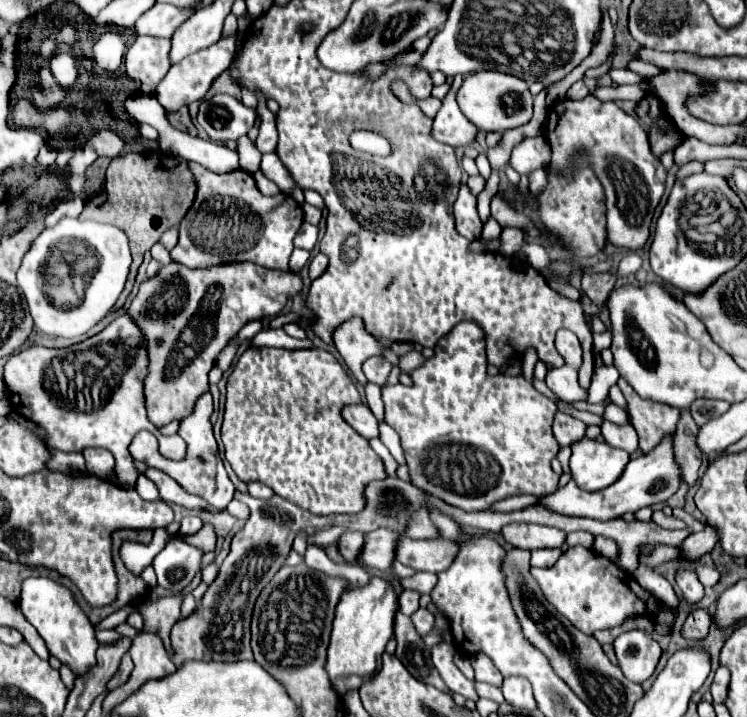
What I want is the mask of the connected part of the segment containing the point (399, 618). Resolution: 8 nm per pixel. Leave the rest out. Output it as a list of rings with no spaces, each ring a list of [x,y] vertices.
[[[396,612],[394,618],[394,640],[396,644],[396,658],[408,668],[408,672],[424,684],[436,686],[442,692],[448,692],[446,684],[442,682],[438,670],[432,666],[430,650],[416,632],[412,620],[402,612]]]

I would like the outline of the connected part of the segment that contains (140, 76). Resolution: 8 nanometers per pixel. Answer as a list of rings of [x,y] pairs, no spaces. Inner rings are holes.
[[[138,36],[136,42],[126,50],[124,54],[126,74],[136,82],[136,88],[142,94],[152,96],[160,80],[170,70],[168,50],[170,40],[152,36]]]

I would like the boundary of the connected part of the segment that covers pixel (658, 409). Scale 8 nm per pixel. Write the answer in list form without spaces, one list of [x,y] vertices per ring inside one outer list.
[[[618,380],[618,386],[630,406],[630,422],[638,432],[640,450],[652,452],[664,438],[672,436],[680,420],[681,410],[665,404],[642,400],[626,380]]]

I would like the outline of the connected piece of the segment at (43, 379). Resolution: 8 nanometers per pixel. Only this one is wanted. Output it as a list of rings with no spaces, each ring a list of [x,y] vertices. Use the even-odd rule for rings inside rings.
[[[120,316],[120,334],[118,334],[118,342],[116,342],[116,354],[114,358],[120,358],[118,362],[118,374],[114,376],[108,376],[108,378],[114,378],[112,380],[112,386],[110,386],[110,398],[102,404],[102,400],[98,398],[100,404],[96,404],[96,400],[90,396],[84,394],[82,388],[76,386],[76,380],[74,380],[74,372],[64,372],[64,370],[74,370],[72,366],[68,366],[66,358],[76,358],[78,356],[78,346],[72,346],[72,348],[64,348],[64,350],[58,350],[58,348],[46,348],[46,346],[28,346],[16,354],[12,354],[4,366],[4,384],[8,388],[8,394],[10,394],[10,402],[12,402],[12,408],[16,414],[20,414],[22,418],[30,420],[30,422],[36,422],[36,426],[40,426],[44,432],[46,432],[46,442],[50,446],[56,446],[56,450],[64,450],[64,452],[82,452],[90,446],[100,446],[100,448],[108,448],[115,457],[114,470],[118,474],[118,482],[122,482],[119,485],[123,489],[132,490],[136,486],[136,478],[138,478],[138,472],[132,464],[132,456],[128,452],[128,446],[132,442],[132,438],[136,436],[136,432],[140,432],[142,428],[146,430],[154,430],[156,438],[158,438],[160,453],[169,458],[170,460],[182,460],[184,454],[186,454],[186,442],[174,434],[171,436],[162,436],[158,434],[156,426],[152,426],[146,418],[146,408],[144,408],[144,392],[142,392],[142,380],[144,374],[146,374],[146,366],[148,366],[148,356],[146,356],[146,346],[144,346],[144,336],[142,332],[136,328],[136,324],[130,320],[130,316]]]

